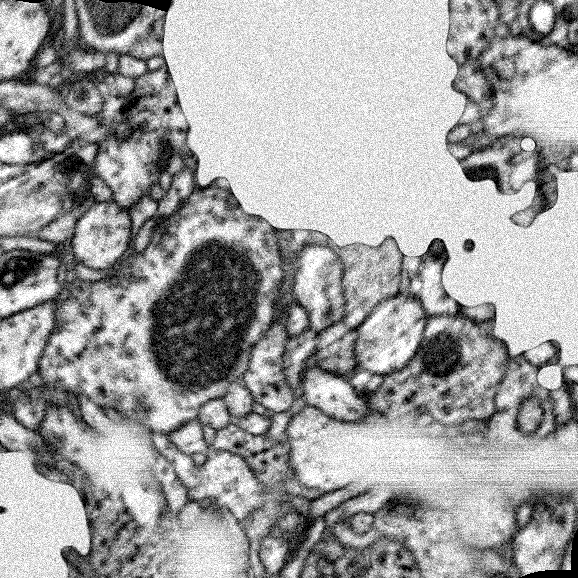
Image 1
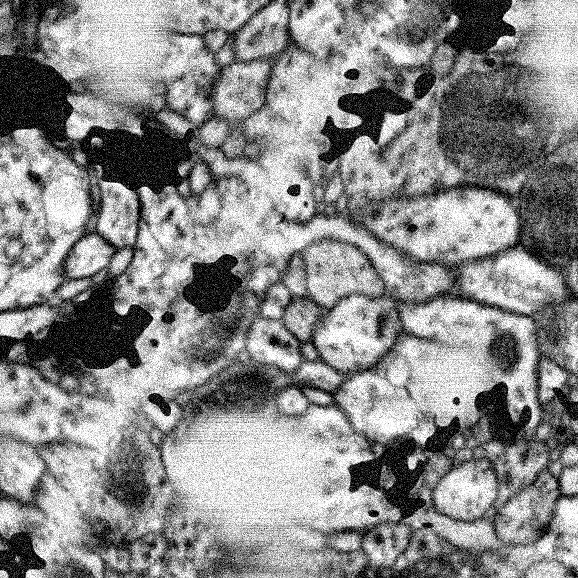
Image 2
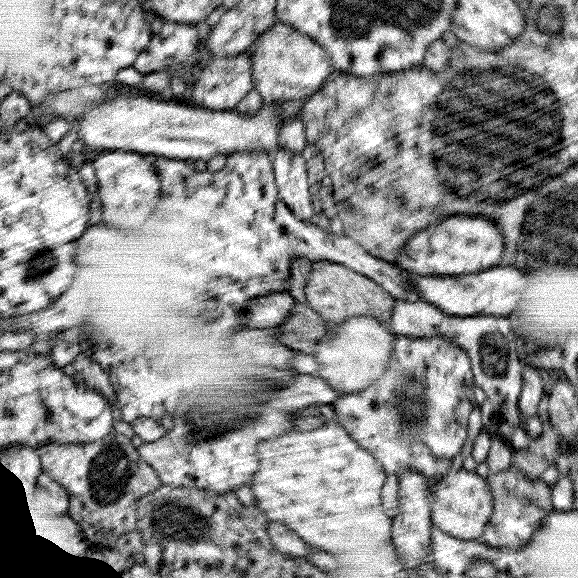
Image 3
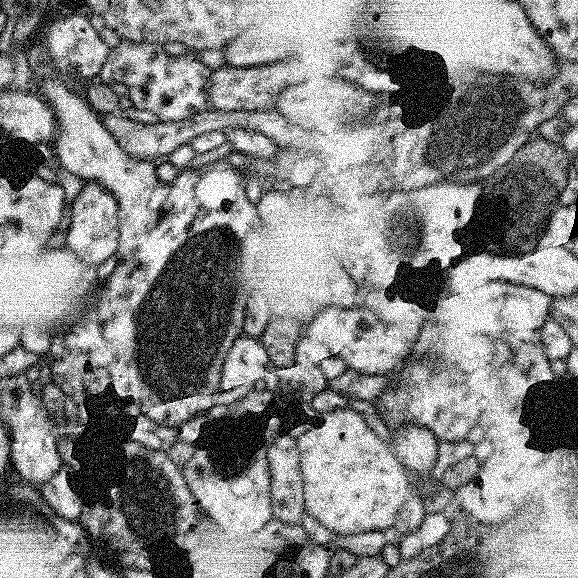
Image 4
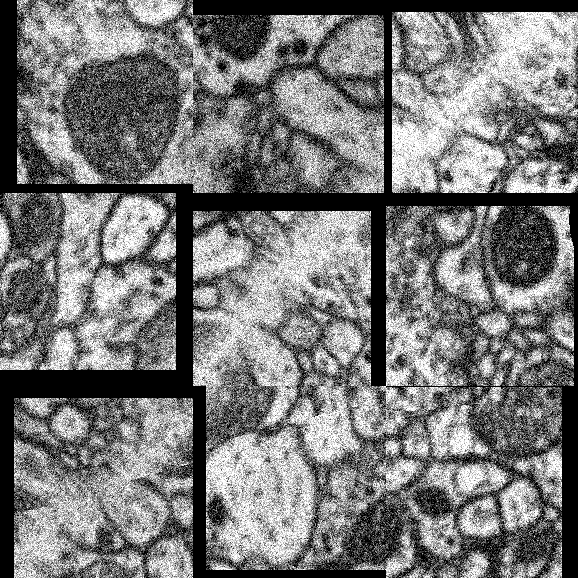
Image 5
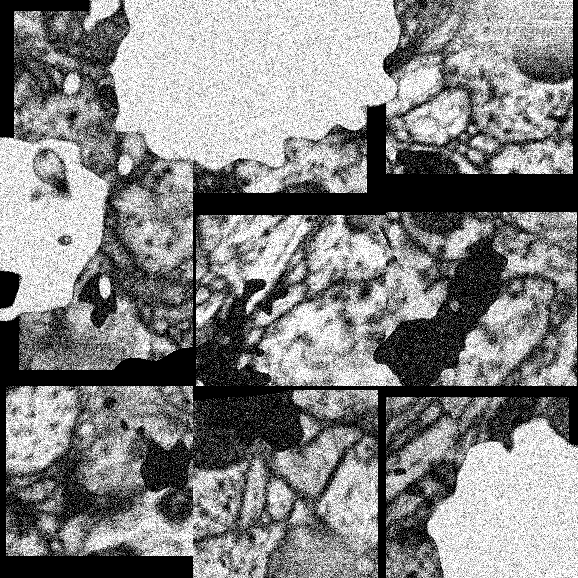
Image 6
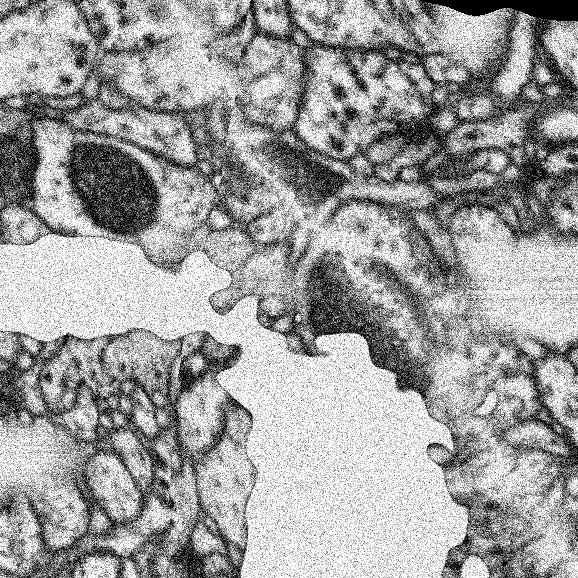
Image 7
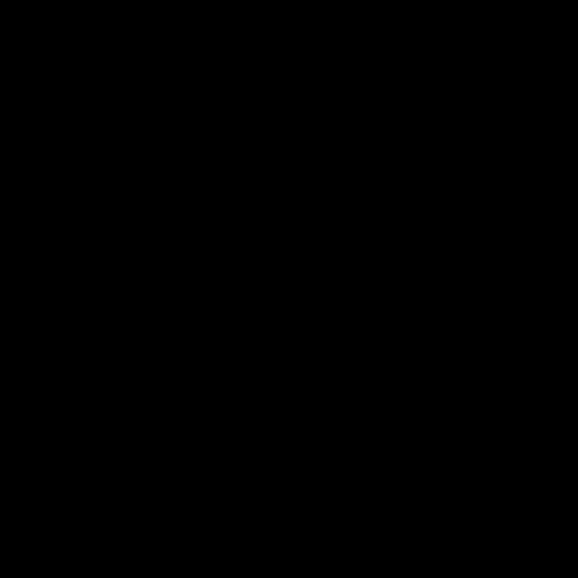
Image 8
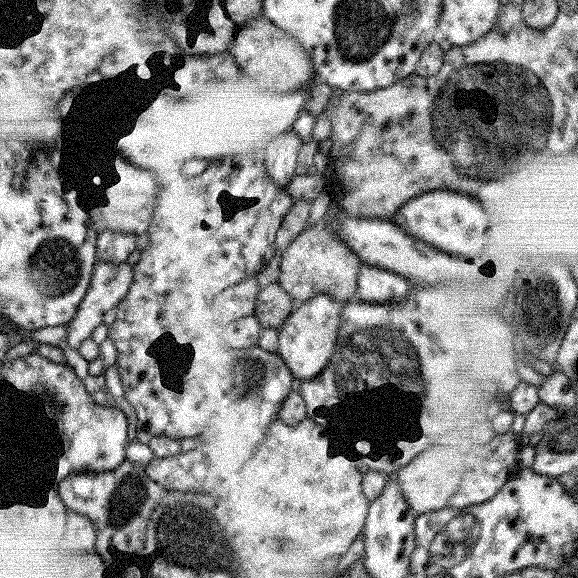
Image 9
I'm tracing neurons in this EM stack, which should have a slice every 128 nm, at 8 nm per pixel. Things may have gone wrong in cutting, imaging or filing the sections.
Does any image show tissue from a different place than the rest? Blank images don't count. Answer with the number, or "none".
6

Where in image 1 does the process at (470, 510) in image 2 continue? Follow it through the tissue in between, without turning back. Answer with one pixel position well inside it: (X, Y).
(486, 519)

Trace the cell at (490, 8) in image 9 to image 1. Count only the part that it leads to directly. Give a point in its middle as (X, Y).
(531, 82)

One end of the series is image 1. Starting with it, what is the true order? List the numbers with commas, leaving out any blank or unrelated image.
1, 7, 4, 2, 3, 9, 5

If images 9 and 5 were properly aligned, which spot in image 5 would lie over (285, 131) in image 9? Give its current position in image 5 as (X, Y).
(310, 143)

